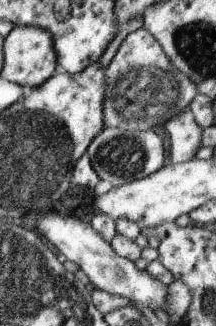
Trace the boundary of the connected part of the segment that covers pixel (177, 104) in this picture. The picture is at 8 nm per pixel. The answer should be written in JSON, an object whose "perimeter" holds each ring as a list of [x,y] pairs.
{"perimeter":[[[139,27],[122,39],[104,71],[103,127],[140,132],[164,125],[184,111],[196,94],[196,85],[172,67],[156,39]]]}

